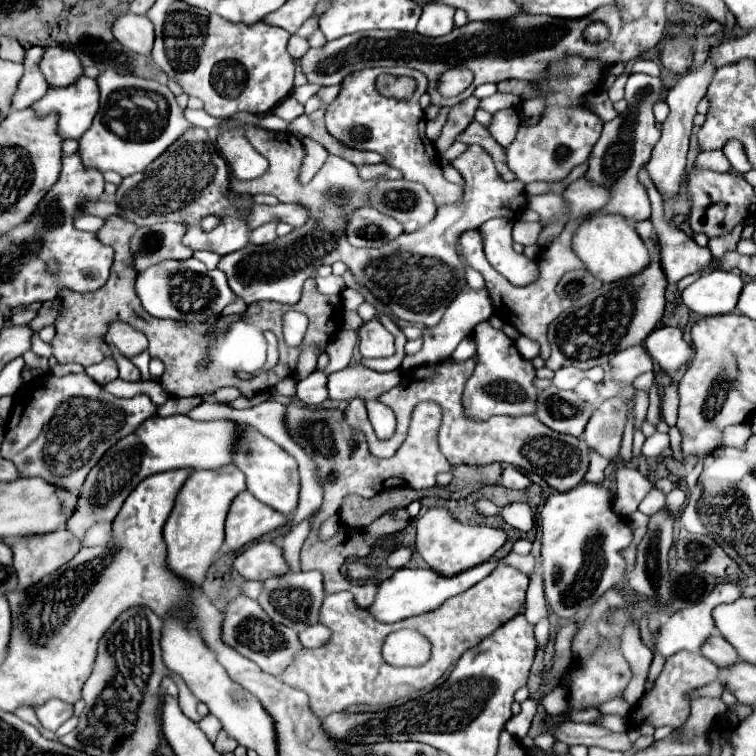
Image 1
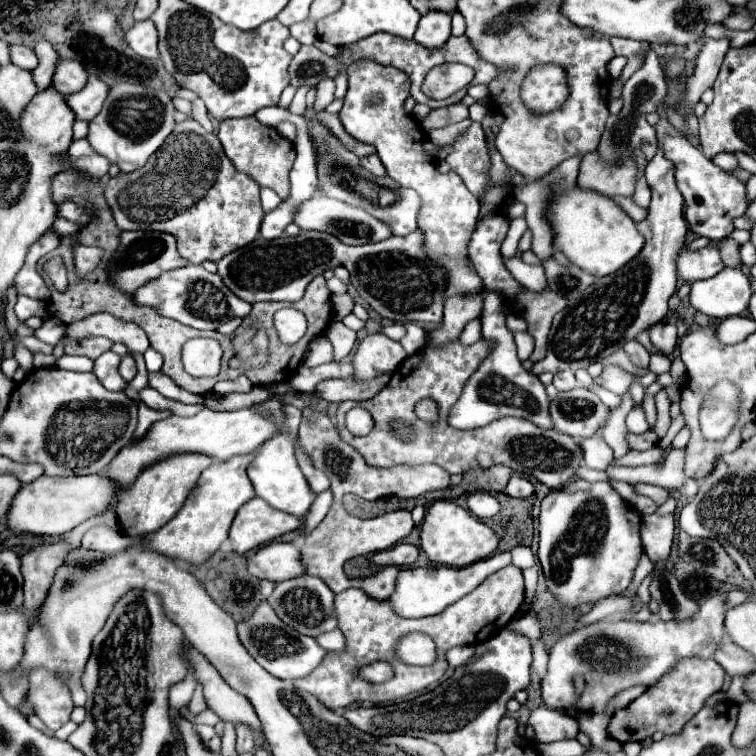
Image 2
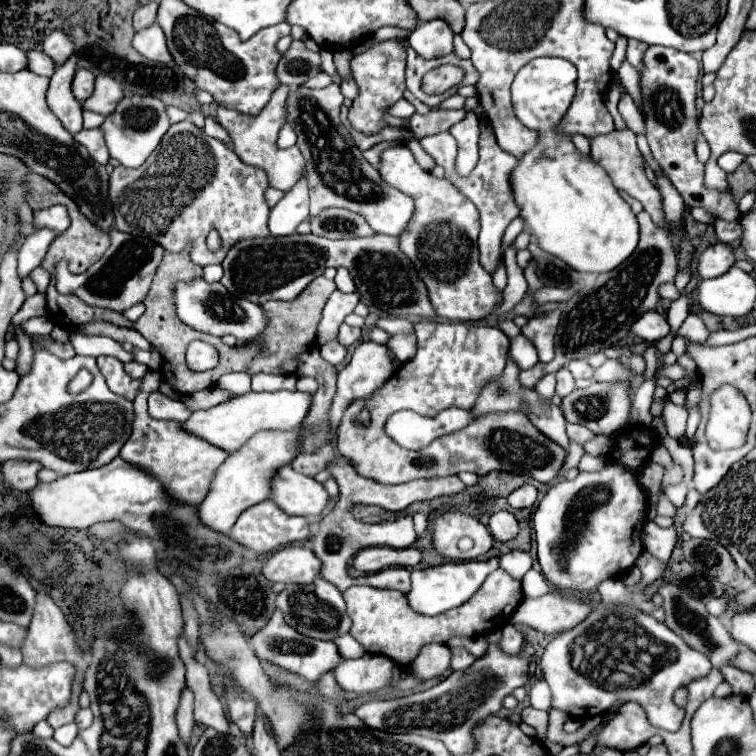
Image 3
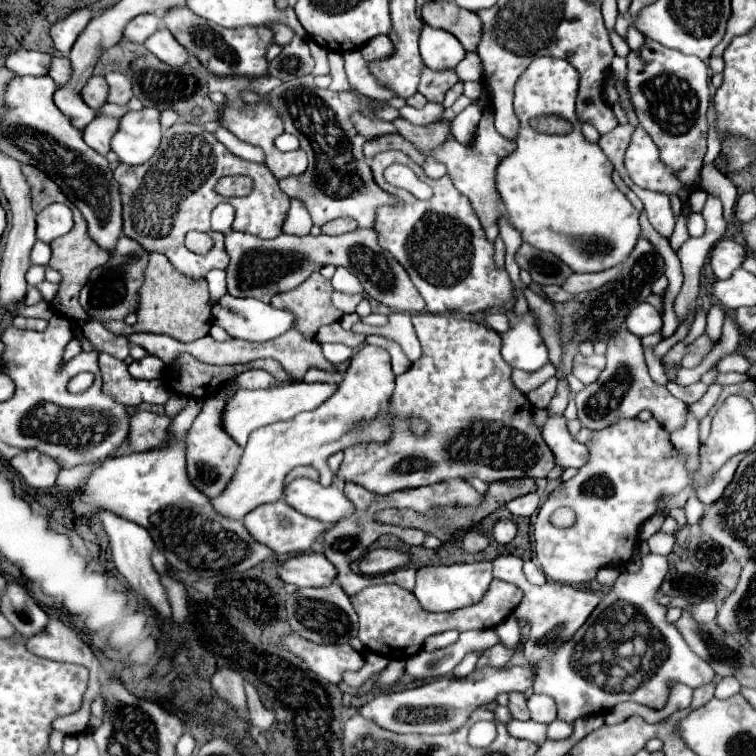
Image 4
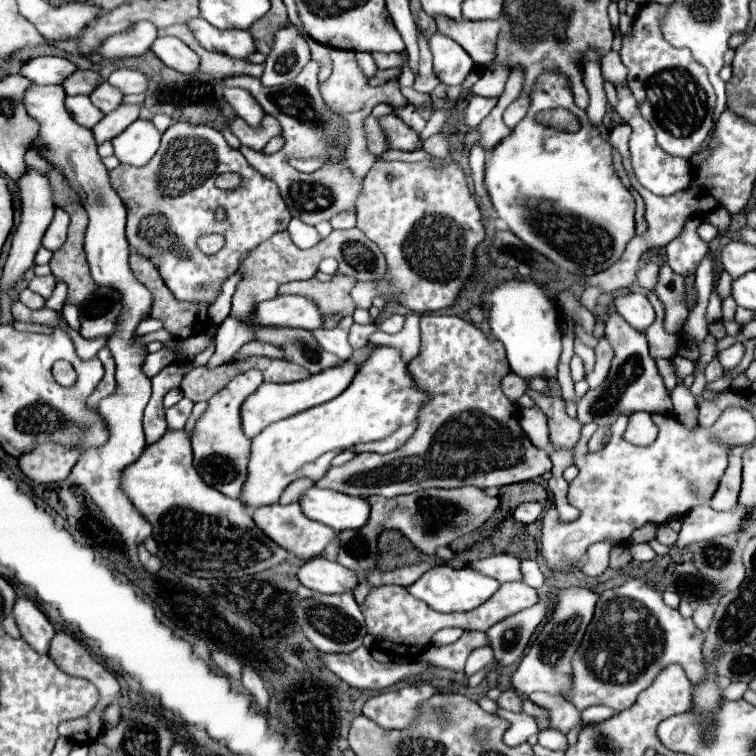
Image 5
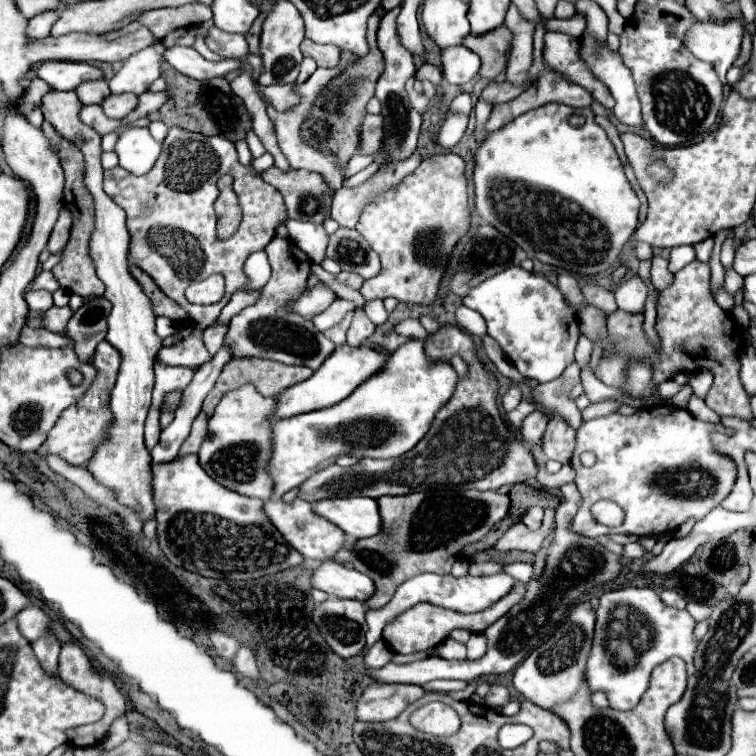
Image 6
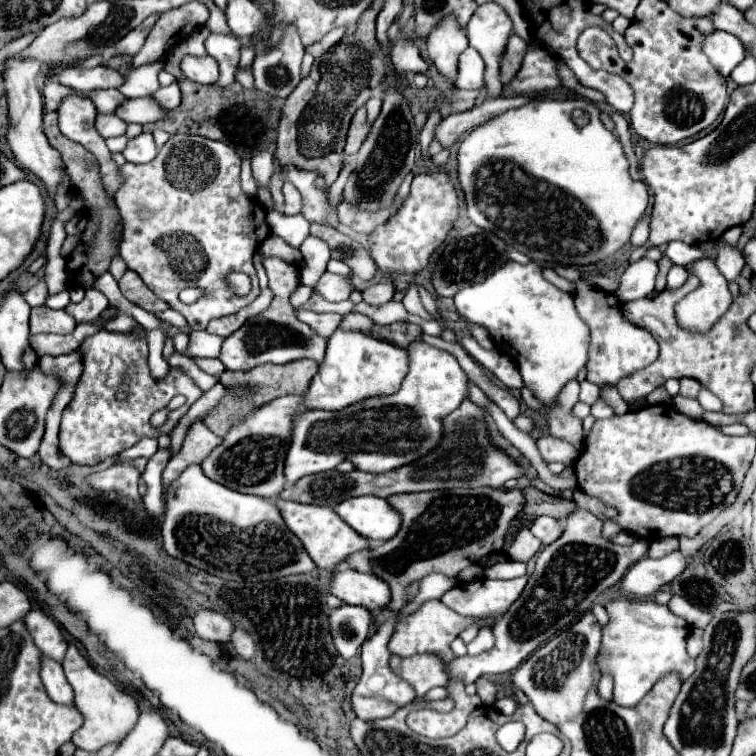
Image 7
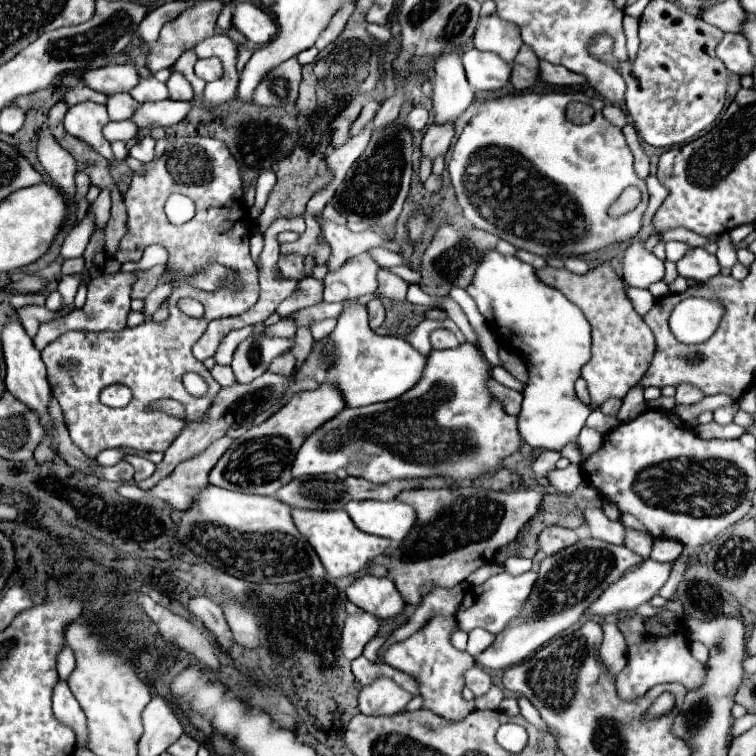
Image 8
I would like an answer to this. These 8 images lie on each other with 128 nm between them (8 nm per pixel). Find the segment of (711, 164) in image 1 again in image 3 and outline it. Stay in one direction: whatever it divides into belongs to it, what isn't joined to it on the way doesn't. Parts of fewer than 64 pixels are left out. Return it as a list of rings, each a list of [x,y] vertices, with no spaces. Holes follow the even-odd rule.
[[[726,152],[718,158],[718,166],[724,170],[724,172],[734,172],[740,164],[742,164],[744,156],[738,154],[738,152]]]

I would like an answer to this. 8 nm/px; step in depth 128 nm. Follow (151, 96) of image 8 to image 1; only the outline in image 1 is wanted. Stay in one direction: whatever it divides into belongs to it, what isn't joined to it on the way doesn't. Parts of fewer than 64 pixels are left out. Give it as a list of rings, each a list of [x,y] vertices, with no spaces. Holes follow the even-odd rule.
[[[80,76],[80,80],[68,88],[48,88],[30,108],[38,118],[56,114],[56,132],[62,140],[80,140],[98,110],[98,84],[94,78]]]

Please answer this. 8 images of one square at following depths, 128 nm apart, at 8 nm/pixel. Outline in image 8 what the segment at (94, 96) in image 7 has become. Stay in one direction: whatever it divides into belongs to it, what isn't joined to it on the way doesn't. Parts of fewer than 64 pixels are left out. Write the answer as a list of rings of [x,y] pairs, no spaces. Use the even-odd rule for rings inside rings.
[[[126,92],[112,94],[112,96],[108,96],[108,102],[106,102],[110,120],[128,120],[128,118],[132,118],[132,114],[138,106],[140,104],[136,100],[132,100],[132,96]]]

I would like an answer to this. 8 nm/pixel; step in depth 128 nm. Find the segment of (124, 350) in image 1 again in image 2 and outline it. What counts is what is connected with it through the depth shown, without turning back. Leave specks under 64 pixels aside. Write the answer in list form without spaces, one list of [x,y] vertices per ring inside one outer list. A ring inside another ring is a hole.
[[[96,314],[84,322],[70,324],[68,334],[72,334],[74,338],[104,336],[112,342],[124,344],[130,354],[144,354],[148,350],[148,336],[142,332],[140,326],[114,318],[110,314]]]

